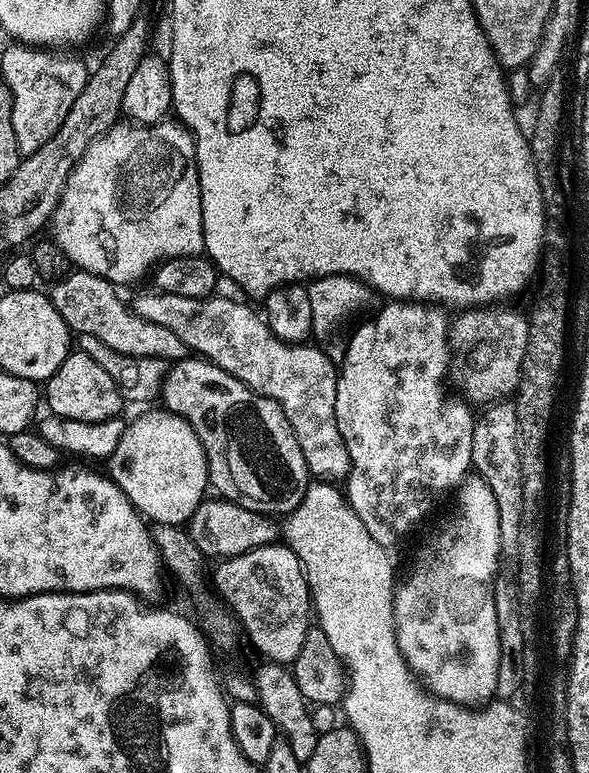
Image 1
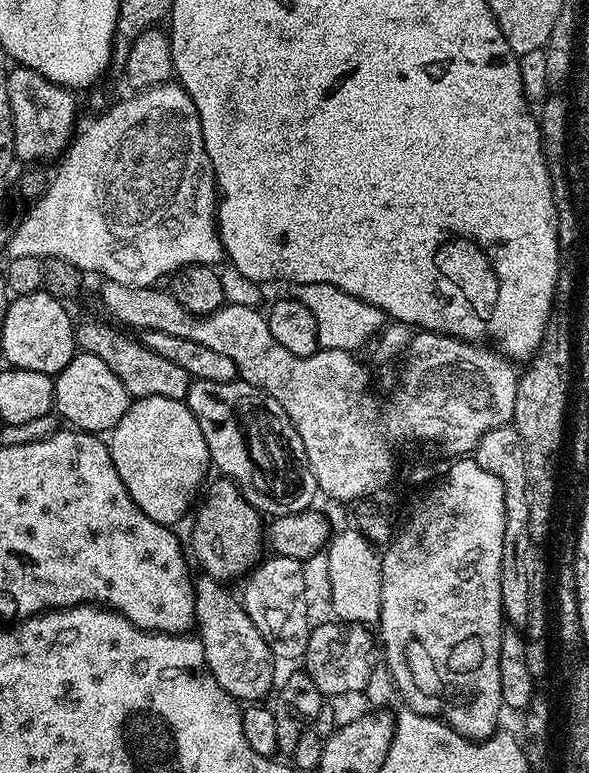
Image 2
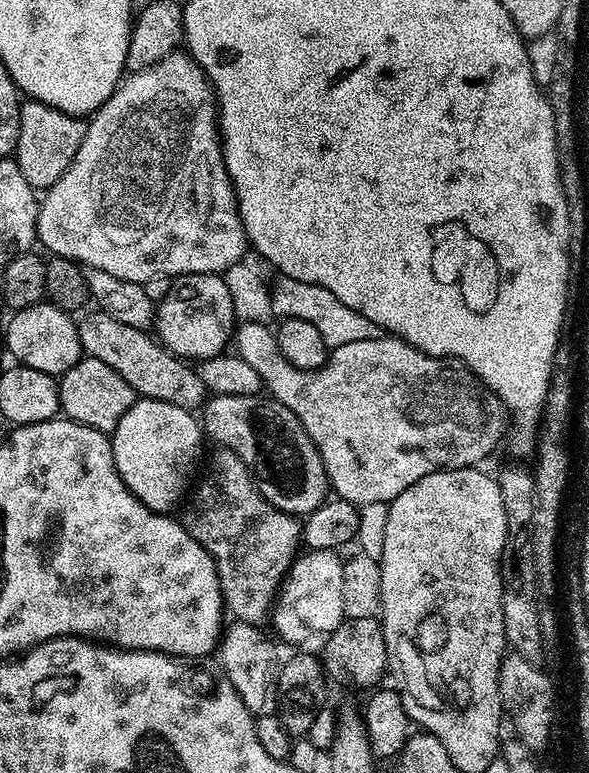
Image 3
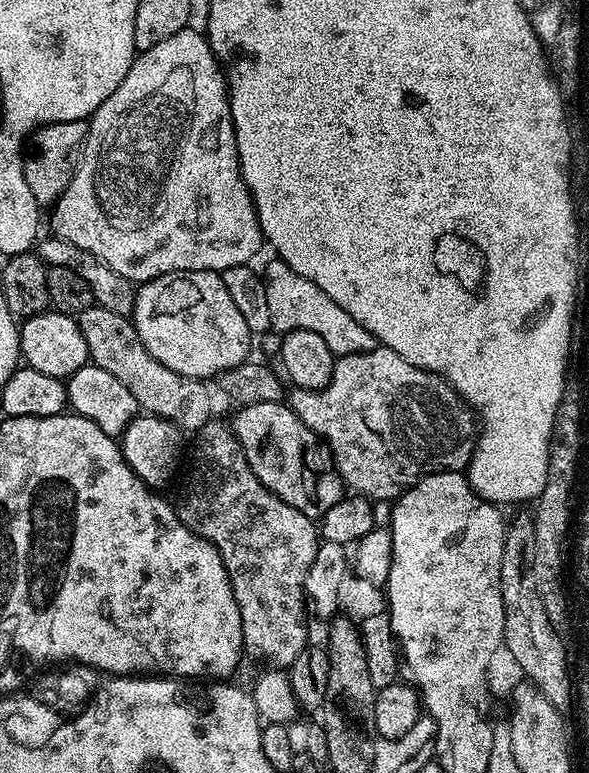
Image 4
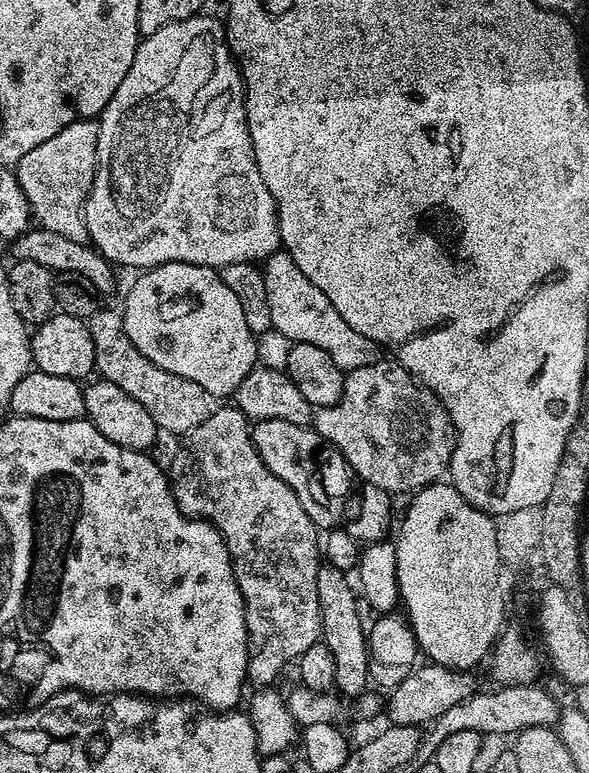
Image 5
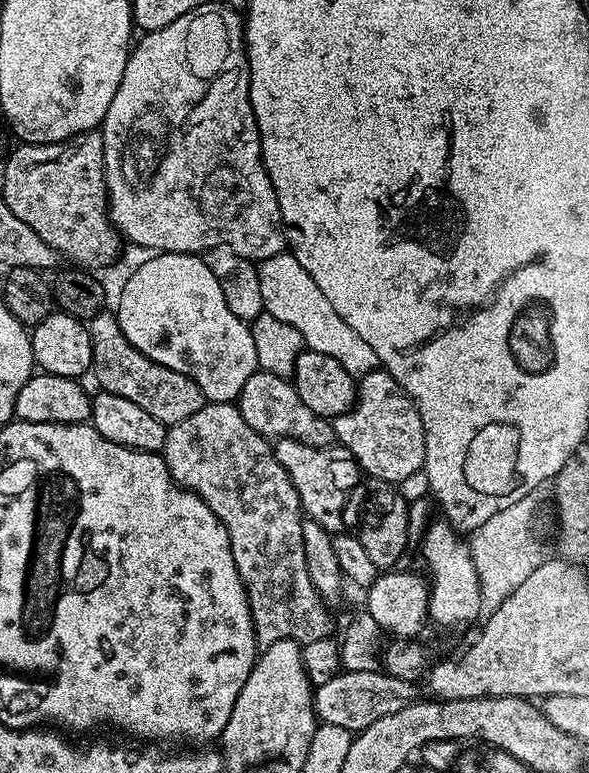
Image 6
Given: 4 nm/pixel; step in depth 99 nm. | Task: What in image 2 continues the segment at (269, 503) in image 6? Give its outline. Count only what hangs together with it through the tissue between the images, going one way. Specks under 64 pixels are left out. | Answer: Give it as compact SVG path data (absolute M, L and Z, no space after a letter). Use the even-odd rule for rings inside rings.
M216 478L216 481L210 484L207 485L195 509L197 512L196 521L192 524L191 555L194 558L196 555L197 560L204 567L203 575L212 576L221 582L236 579L239 581L262 559L260 551L266 548L266 524L263 524L265 521L261 512L242 495L240 487L233 480Z

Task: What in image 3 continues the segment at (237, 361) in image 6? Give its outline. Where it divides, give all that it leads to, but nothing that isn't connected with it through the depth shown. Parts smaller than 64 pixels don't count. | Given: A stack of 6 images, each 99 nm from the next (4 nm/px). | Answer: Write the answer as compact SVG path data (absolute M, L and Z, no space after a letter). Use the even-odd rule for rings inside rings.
M215 272L177 276L154 308L154 332L161 344L174 356L189 362L209 360L229 347L238 321L230 290L226 290L223 275Z

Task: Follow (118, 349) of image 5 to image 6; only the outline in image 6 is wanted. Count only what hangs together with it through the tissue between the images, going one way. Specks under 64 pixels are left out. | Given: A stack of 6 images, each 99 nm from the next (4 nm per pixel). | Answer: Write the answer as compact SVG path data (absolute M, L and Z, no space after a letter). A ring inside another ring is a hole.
M111 311L100 312L86 324L92 343L91 375L96 375L99 387L110 394L118 394L121 398L130 398L137 406L142 406L146 414L158 418L158 422L171 426L198 414L206 403L202 390L186 374L178 374L178 370L170 370L158 362L154 362L142 350L138 350L122 334L115 315Z

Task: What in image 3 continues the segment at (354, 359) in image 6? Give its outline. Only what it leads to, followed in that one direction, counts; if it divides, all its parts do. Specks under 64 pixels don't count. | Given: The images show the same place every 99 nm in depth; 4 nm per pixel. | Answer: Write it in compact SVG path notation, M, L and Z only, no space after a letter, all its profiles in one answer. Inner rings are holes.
M280 276L276 280L271 285L273 317L280 320L296 317L313 323L321 331L322 340L326 342L330 350L344 346L349 342L368 341L370 338L382 334L382 330L374 325L374 322L370 322L368 318L363 318L362 314L351 310L350 307L343 306L342 302L338 301L338 298L335 298L330 290L325 290L322 286L299 282L299 280L289 276Z

